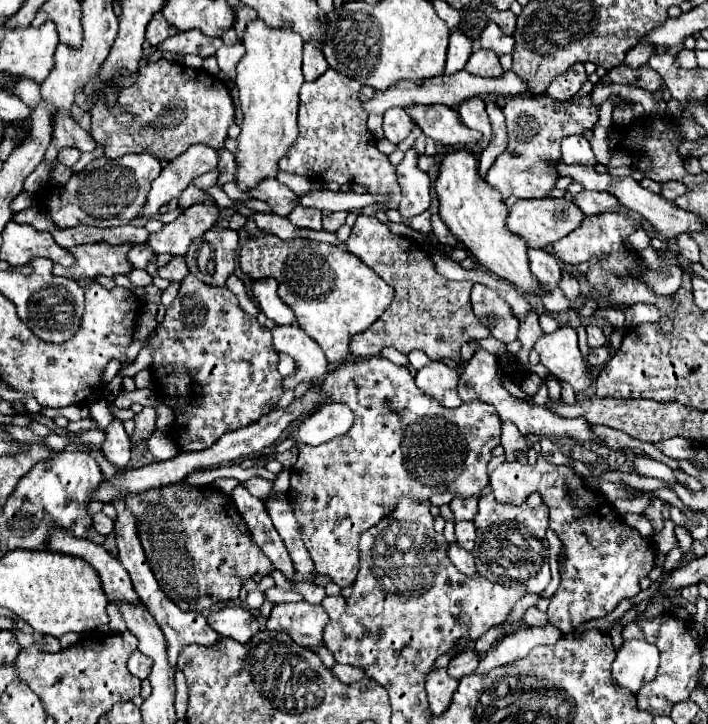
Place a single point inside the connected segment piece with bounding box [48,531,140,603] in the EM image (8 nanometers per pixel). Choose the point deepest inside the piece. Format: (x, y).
(116, 583)

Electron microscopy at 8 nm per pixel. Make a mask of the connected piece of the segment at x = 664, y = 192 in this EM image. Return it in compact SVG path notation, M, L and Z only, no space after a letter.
M666 181L666 183L662 183L662 189L660 189L660 195L670 201L674 201L676 197L680 197L684 193L686 193L686 187L680 181Z

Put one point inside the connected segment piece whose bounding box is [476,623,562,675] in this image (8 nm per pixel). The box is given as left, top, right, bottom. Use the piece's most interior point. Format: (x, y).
(512, 646)

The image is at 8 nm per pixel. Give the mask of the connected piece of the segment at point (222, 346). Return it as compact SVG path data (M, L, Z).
M188 275L188 277L182 281L176 299L168 305L162 323L158 323L158 327L154 329L154 335L150 337L148 345L152 347L152 365L150 365L150 369L152 369L152 375L154 375L154 387L156 387L154 391L156 391L160 397L170 397L170 395L166 395L166 387L170 385L170 387L174 387L174 397L180 401L180 403L174 407L176 419L174 419L174 427L170 429L170 437L174 439L174 443L176 443L176 447L178 447L180 451L200 451L200 449L212 447L212 443L216 443L216 439L220 439L224 433L242 429L242 427L250 425L252 421L260 419L260 417L262 417L264 413L268 413L268 411L280 401L280 397L282 397L282 391L284 391L284 389L282 389L282 381L284 381L284 377L278 373L278 351L276 351L274 345L272 345L272 333L270 333L266 327L262 327L262 325L256 321L256 317L246 315L246 313L242 311L242 307L238 305L236 295L234 295L230 289L226 289L226 287L208 287L206 283L200 283L200 279Z

